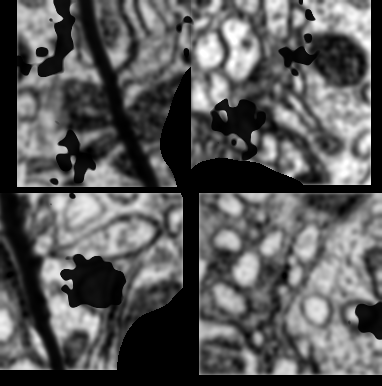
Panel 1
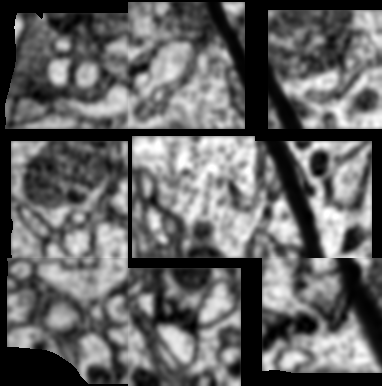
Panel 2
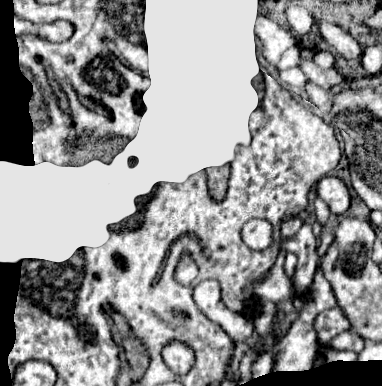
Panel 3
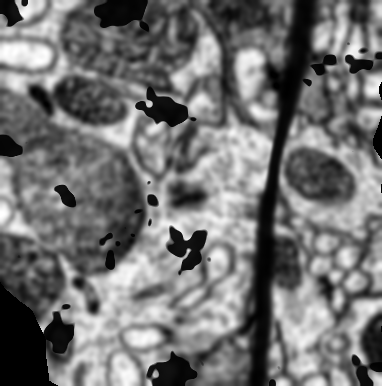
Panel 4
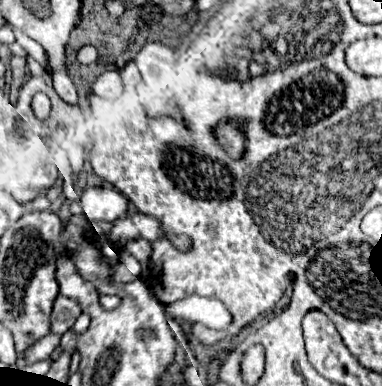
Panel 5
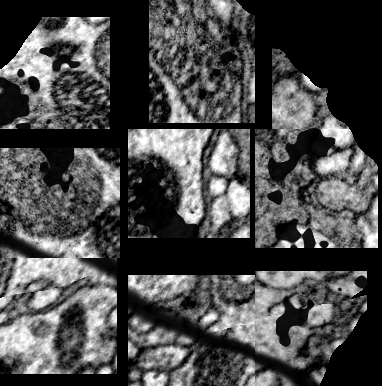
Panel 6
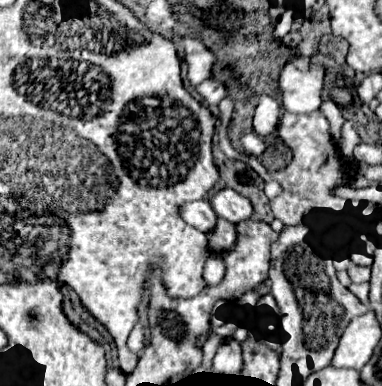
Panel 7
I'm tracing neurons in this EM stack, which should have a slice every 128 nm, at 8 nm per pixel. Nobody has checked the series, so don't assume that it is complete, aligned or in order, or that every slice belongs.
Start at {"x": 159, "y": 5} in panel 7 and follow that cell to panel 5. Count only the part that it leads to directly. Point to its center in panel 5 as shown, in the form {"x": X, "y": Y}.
{"x": 207, "y": 0}

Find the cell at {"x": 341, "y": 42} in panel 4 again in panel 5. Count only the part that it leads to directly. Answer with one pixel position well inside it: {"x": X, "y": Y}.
{"x": 32, "y": 48}

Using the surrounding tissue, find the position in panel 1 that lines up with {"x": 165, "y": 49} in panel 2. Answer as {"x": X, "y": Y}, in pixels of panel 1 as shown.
{"x": 306, "y": 235}

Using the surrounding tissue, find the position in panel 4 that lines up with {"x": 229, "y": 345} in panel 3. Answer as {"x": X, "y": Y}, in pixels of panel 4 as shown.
{"x": 208, "y": 382}

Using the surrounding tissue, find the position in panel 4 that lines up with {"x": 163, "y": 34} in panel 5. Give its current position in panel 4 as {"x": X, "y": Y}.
{"x": 233, "y": 36}

